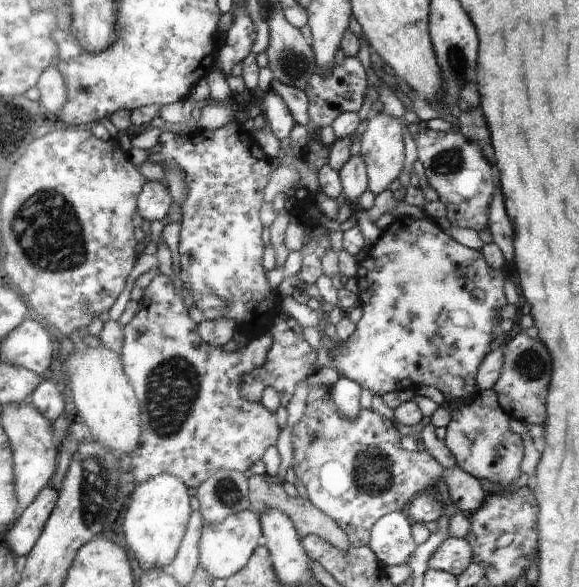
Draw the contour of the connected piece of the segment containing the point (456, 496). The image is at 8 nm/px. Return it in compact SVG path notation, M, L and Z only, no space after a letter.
M320 384L309 390L306 398L306 410L302 418L292 428L291 440L293 458L291 468L297 478L304 485L307 499L318 510L327 514L346 532L352 547L366 546L370 542L371 529L386 512L403 511L406 504L415 501L420 495L434 492L438 484L443 482L449 490L450 498L457 511L468 516L484 506L488 493L482 489L479 478L468 474L460 467L442 466L435 458L430 456L428 450L404 450L400 446L400 434L394 424L385 416L373 409L359 410L359 413L350 418L332 400L332 386Z

